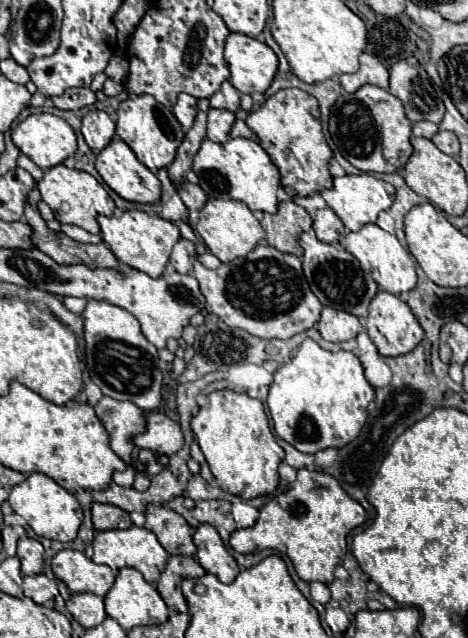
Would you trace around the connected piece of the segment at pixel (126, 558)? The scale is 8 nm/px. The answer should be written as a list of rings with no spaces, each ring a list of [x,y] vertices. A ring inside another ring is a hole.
[[[130,527],[130,529],[110,529],[110,531],[100,531],[94,539],[94,563],[108,565],[110,569],[122,569],[122,567],[134,567],[138,569],[148,583],[156,583],[162,569],[166,567],[168,553],[164,547],[158,543],[156,535],[144,527]]]

